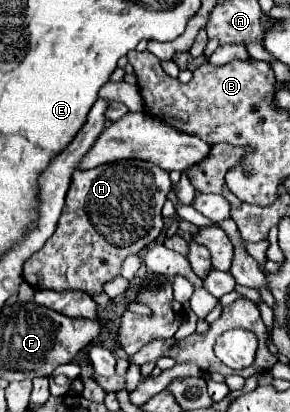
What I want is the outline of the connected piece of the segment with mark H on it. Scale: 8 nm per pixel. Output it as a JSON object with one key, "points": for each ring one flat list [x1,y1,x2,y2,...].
{"points":[[127,159,77,173,55,233,25,261,23,279,33,289,101,295,103,285,119,275,125,257,147,249,161,235,161,207,169,189,169,173,151,161]]}

